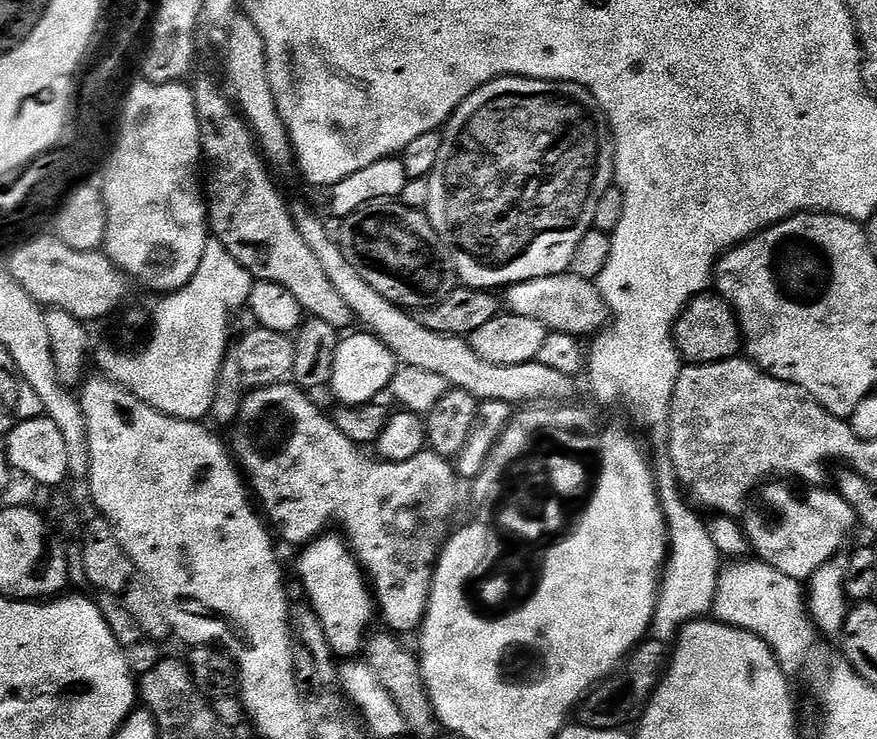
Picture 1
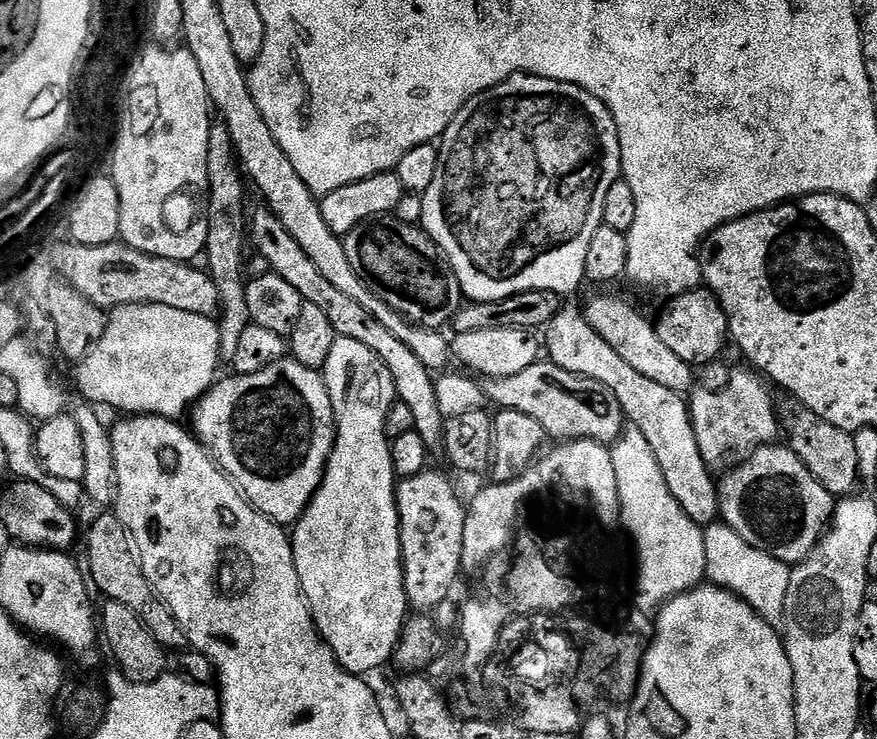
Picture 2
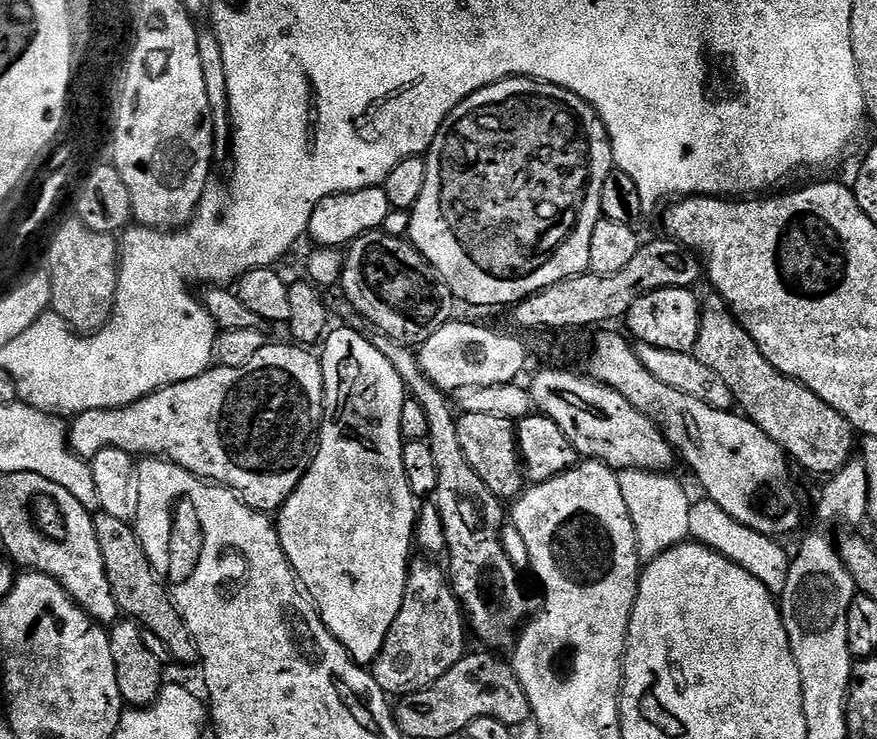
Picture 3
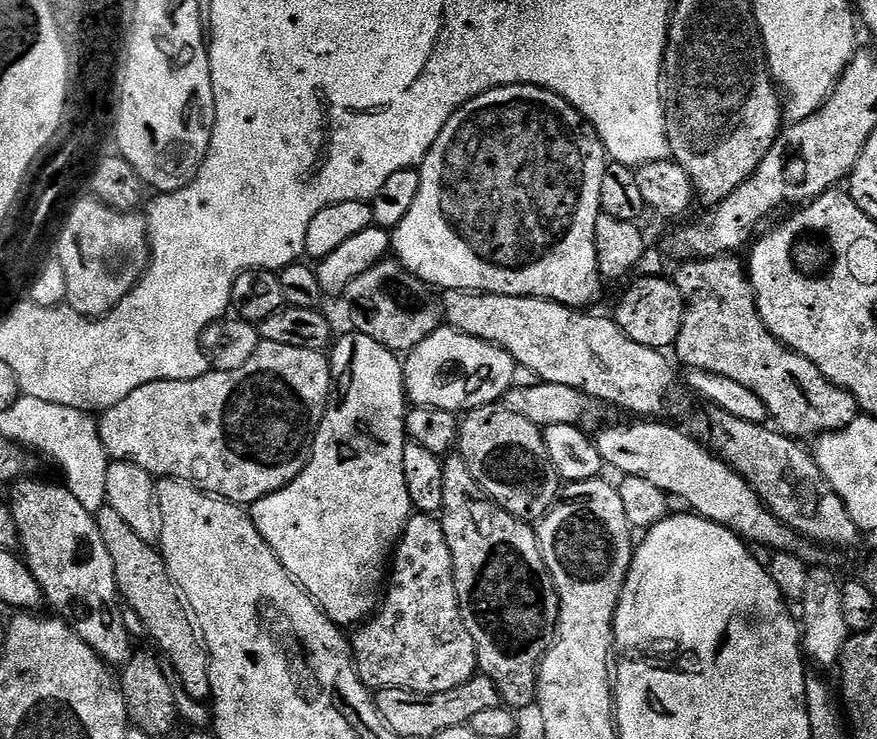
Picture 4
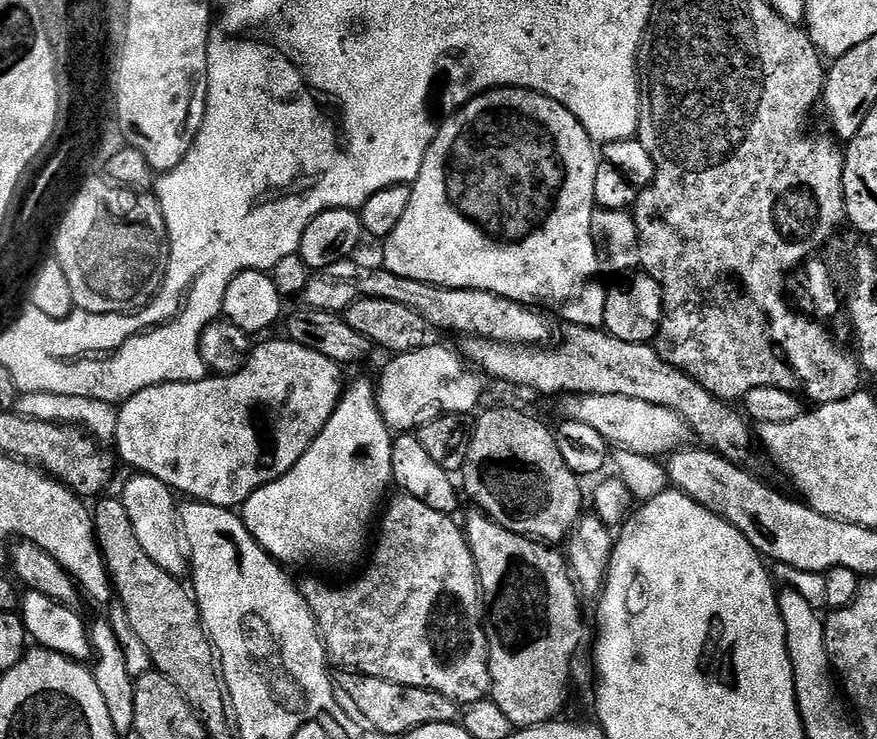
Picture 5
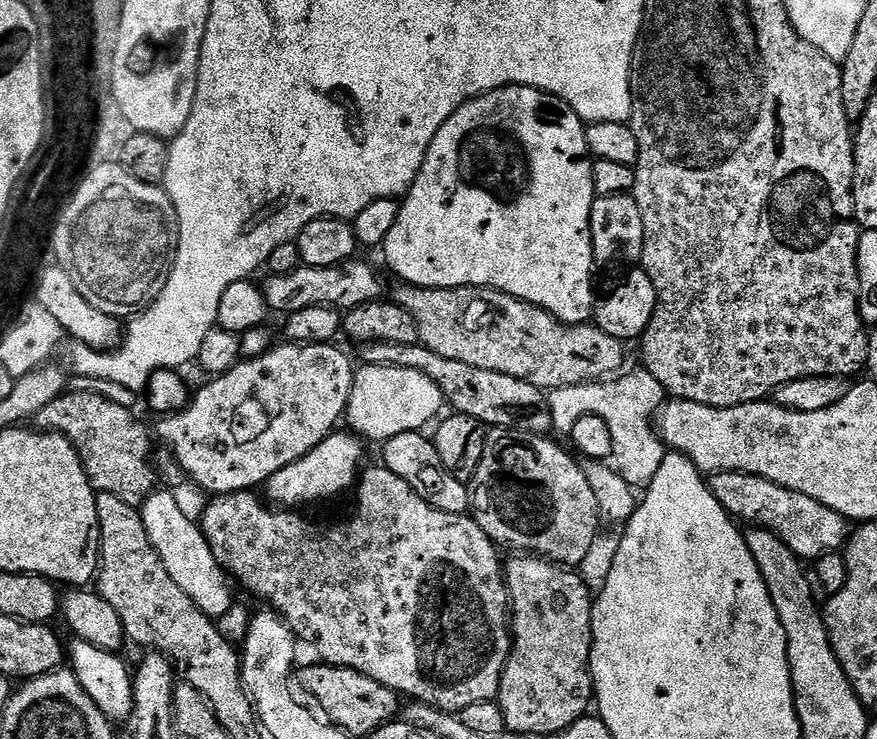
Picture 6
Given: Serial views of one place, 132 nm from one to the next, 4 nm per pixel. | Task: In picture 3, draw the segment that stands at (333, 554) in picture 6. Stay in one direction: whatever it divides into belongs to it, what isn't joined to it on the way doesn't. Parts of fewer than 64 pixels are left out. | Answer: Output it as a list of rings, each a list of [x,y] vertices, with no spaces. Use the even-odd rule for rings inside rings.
[[[419,558],[413,559],[408,566],[408,581],[406,582],[406,594],[402,598],[402,610],[398,610],[398,618],[394,618],[394,626],[390,626],[390,634],[386,634],[386,642],[382,646],[378,658],[372,661],[370,665],[373,678],[378,682],[380,689],[392,698],[408,696],[412,692],[419,692],[422,688],[430,688],[435,680],[442,678],[442,674],[446,674],[446,670],[450,670],[465,656],[464,628],[466,632],[466,617],[460,607],[460,601],[456,599],[455,594],[452,592],[452,585],[449,577],[446,575],[445,569],[441,567],[441,565],[439,568],[438,565],[431,564],[428,560],[419,560]]]

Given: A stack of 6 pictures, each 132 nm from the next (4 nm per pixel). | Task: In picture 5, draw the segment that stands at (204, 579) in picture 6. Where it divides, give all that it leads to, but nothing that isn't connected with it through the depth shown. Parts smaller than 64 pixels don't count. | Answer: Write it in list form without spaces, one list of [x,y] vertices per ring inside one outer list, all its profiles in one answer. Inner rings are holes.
[[[132,474],[124,484],[122,499],[126,506],[126,514],[130,514],[130,522],[134,526],[134,534],[138,534],[138,542],[142,542],[142,550],[154,558],[154,562],[171,576],[180,578],[189,571],[190,557],[182,543],[182,529],[178,523],[177,497],[172,489],[153,476]]]

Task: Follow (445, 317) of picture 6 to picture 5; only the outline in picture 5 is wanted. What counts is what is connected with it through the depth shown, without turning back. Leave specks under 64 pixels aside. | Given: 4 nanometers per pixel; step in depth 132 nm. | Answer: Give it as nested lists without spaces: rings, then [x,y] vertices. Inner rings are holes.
[[[572,326],[567,331],[560,348],[503,344],[497,340],[473,336],[463,341],[462,356],[485,377],[493,376],[508,384],[521,384],[544,396],[556,396],[559,392],[573,396],[618,394],[626,398],[638,398],[638,402],[654,402],[654,406],[666,406],[674,410],[674,414],[681,416],[695,435],[696,432],[700,435],[699,443],[703,447],[719,456],[725,456],[734,464],[745,463],[752,440],[754,444],[754,428],[739,411],[736,413],[732,409],[735,407],[729,401],[719,400],[694,377],[670,366],[670,362],[661,358],[652,344],[622,342],[599,328]]]

